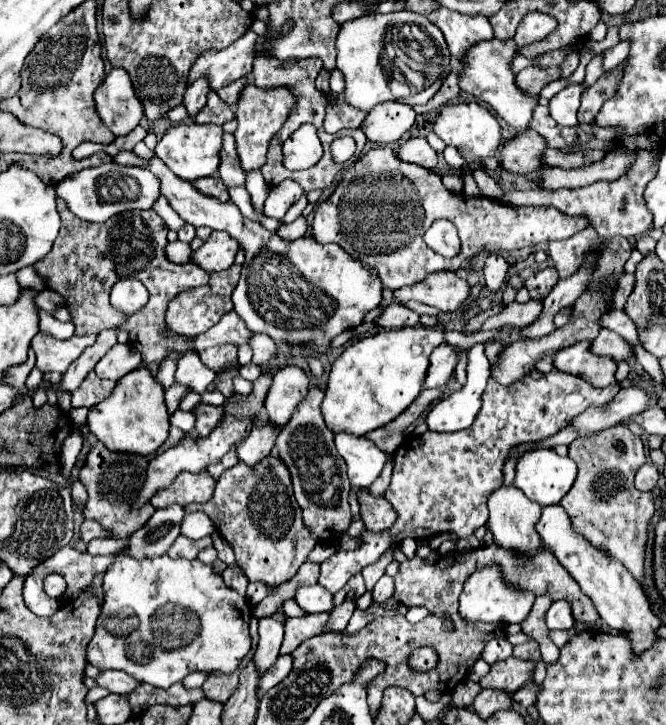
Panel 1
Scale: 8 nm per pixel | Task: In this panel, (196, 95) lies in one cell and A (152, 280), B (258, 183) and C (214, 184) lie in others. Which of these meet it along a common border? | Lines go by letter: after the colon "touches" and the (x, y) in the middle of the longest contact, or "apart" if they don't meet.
A: apart
B: apart
C: apart

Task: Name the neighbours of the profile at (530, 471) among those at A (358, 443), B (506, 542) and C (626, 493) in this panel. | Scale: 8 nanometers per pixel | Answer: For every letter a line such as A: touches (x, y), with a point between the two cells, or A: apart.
A: apart
B: touches (527, 496)
C: touches (575, 477)

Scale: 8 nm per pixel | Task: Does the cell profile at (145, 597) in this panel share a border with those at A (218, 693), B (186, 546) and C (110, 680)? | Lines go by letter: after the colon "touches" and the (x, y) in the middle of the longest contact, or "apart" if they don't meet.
A: touches (221, 673)
B: touches (181, 557)
C: touches (124, 673)

